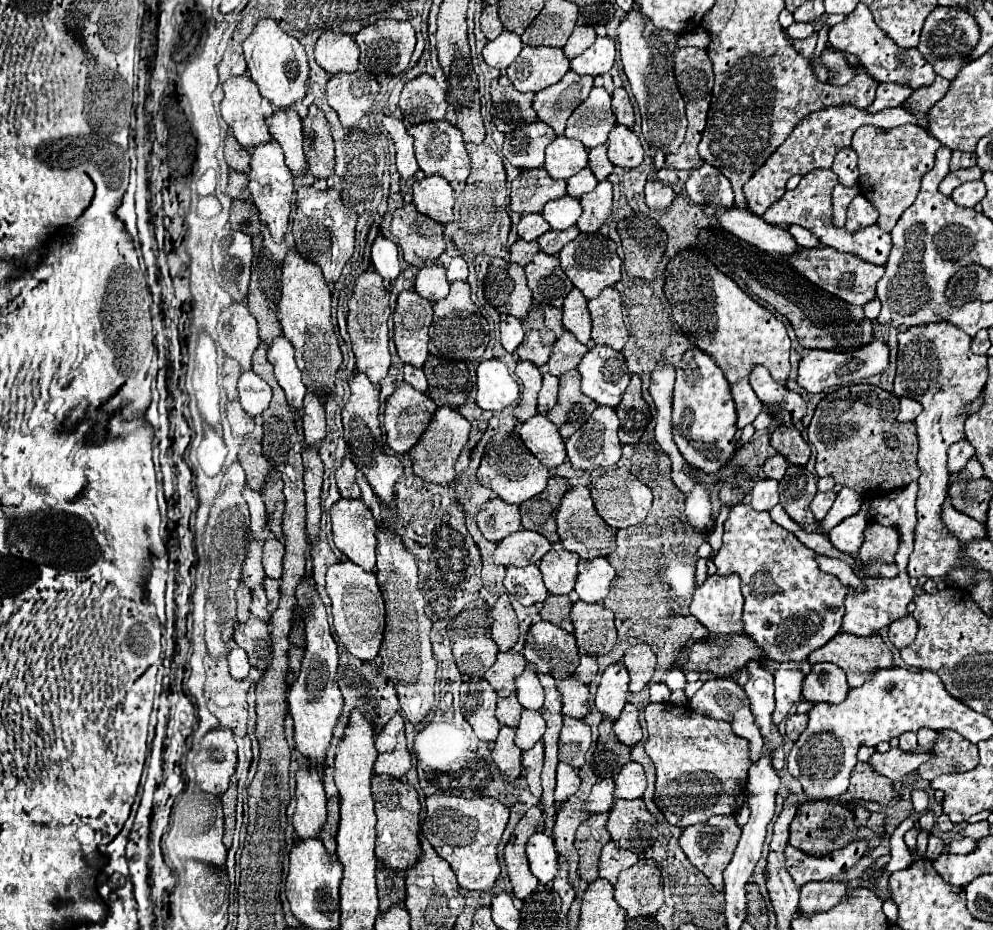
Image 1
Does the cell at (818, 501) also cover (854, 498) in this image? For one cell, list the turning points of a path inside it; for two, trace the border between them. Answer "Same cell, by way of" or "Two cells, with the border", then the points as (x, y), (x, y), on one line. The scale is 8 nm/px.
Two cells, with the border (819, 522), (823, 521), (831, 510), (833, 503), (837, 500), (838, 493)

